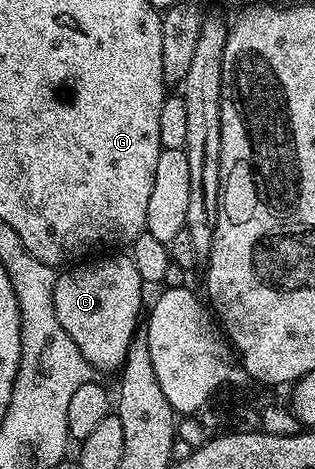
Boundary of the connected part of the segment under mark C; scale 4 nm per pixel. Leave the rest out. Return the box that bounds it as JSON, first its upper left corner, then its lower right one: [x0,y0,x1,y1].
[55,255,143,371]

